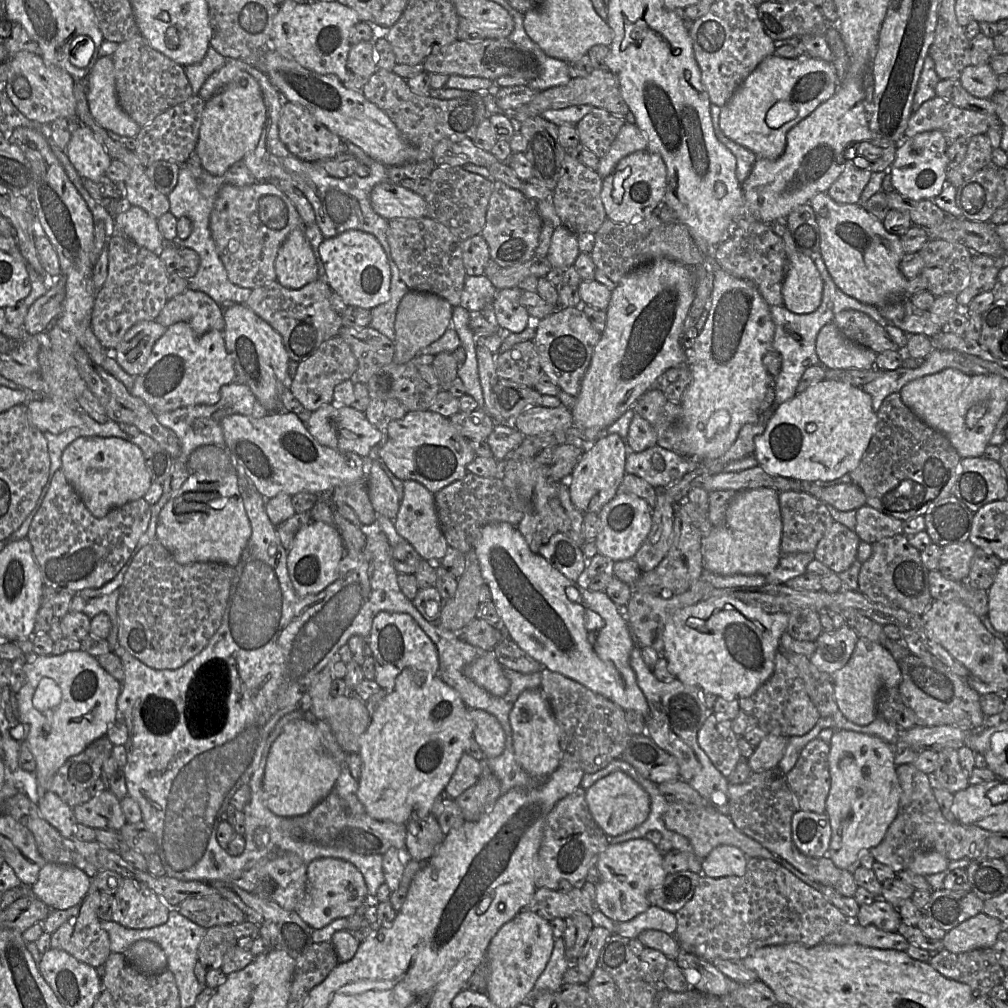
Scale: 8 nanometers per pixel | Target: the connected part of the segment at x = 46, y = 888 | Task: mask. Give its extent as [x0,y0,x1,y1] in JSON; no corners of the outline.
[30,863,92,910]

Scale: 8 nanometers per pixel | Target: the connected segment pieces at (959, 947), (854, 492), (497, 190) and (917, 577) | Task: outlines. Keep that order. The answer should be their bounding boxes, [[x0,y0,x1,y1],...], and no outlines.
[[943,912,1005,953],[799,481,866,511],[481,181,543,267],[858,533,933,616]]

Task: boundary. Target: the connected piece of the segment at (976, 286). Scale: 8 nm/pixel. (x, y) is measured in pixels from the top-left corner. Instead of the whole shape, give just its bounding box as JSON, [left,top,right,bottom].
[957,253,1001,307]

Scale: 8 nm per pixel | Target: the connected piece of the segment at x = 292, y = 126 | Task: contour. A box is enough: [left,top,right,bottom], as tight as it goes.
[279,103,341,162]

